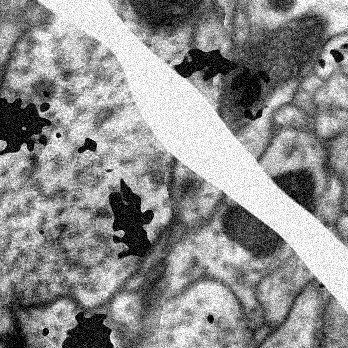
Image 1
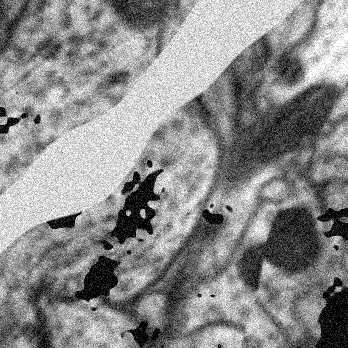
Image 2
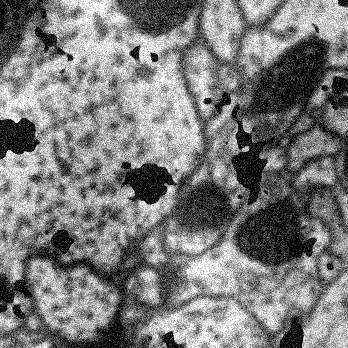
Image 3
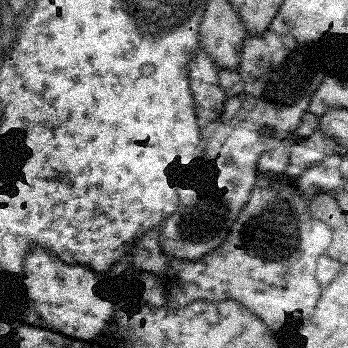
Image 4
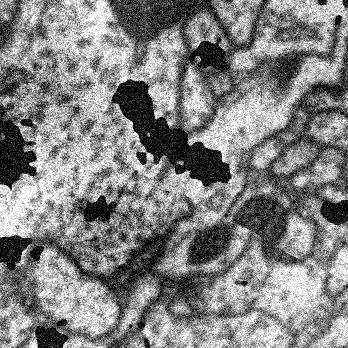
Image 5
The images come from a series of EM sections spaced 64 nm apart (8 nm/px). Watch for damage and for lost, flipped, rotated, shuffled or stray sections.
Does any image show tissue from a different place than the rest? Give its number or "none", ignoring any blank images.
none

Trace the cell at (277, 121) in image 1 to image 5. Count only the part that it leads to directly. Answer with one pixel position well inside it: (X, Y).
(264, 156)

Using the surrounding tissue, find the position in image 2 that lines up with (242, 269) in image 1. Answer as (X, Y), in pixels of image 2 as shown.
(271, 286)

